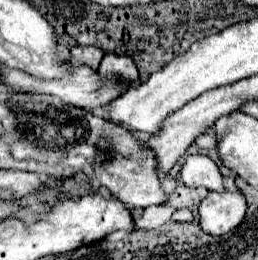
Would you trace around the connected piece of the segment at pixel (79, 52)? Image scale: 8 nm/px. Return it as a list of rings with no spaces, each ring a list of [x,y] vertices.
[[[75,46],[75,48],[71,48],[73,60],[77,60],[81,64],[89,64],[93,70],[99,68],[99,62],[101,62],[103,54],[105,52],[101,48],[97,48],[97,46]]]

